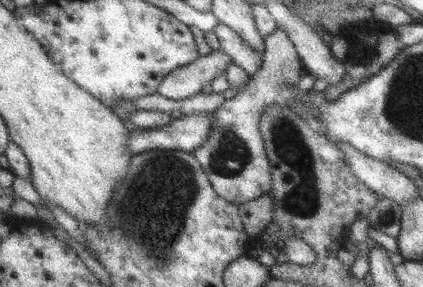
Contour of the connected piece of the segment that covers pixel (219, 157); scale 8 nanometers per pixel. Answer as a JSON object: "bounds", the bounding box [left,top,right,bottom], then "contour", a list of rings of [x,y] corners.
{"bounds":[191,26,305,206],"contour":[[[276,26],[271,34],[263,36],[263,42],[264,54],[259,70],[248,76],[244,90],[225,99],[219,108],[211,111],[213,119],[207,139],[191,151],[217,196],[237,206],[251,202],[272,187],[271,166],[258,130],[259,117],[267,105],[276,102],[281,85],[297,84],[301,74],[305,74],[285,30]]]}

